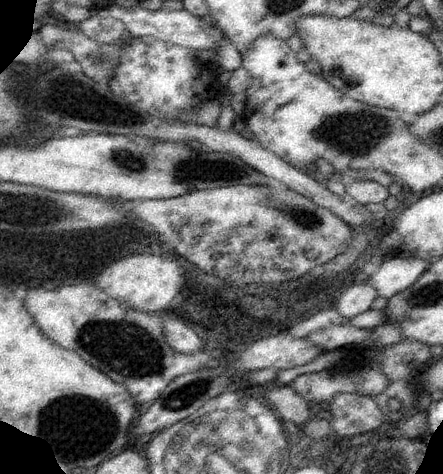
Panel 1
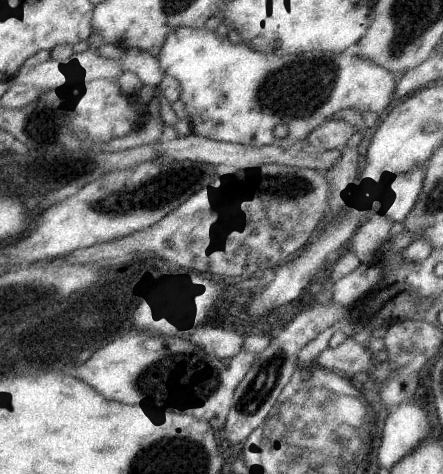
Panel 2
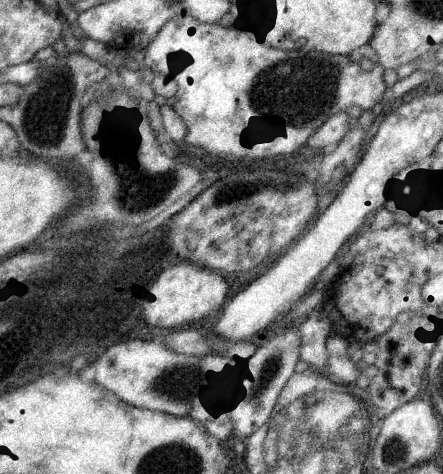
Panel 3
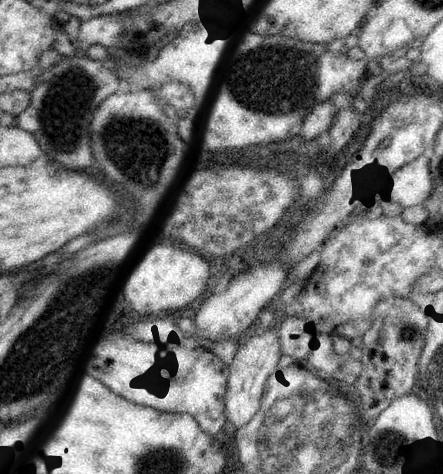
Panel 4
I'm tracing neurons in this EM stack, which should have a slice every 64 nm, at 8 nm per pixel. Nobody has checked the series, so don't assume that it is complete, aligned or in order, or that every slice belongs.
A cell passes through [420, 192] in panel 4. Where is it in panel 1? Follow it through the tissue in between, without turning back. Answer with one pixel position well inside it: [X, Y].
[396, 274]

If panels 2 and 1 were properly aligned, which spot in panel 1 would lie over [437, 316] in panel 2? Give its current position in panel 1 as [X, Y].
[385, 399]

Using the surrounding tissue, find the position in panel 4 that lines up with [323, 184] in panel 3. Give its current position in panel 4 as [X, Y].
[312, 177]

